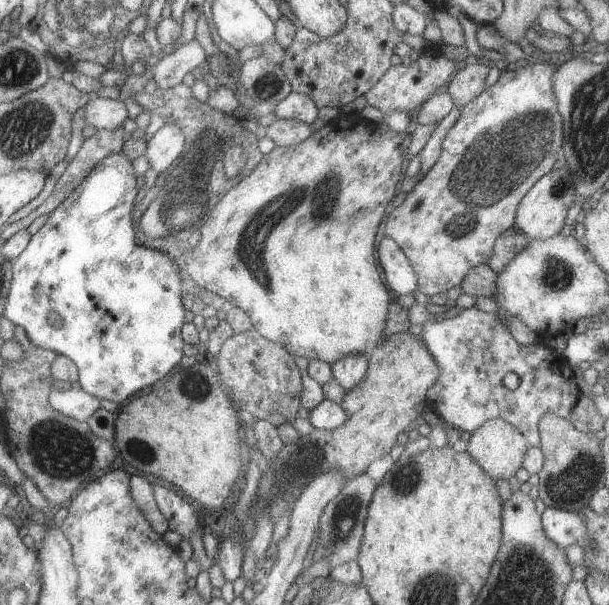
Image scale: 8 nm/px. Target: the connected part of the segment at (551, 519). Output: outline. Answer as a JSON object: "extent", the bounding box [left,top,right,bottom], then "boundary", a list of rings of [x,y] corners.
{"extent":[541,508,587,548],"boundary":[[[546,508],[541,516],[543,529],[550,540],[564,548],[571,544],[587,546],[585,522],[578,512]]]}

